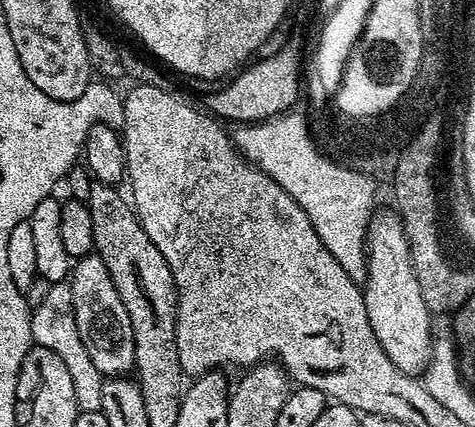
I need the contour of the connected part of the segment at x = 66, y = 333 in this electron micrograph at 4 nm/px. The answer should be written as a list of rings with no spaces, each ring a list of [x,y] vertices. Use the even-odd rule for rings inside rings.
[[[69,282],[50,284],[48,297],[40,301],[30,313],[30,328],[32,337],[37,346],[44,349],[52,349],[64,366],[68,368],[68,374],[72,377],[72,390],[76,392],[76,405],[79,411],[101,411],[100,389],[104,382],[104,376],[92,365],[84,344],[80,341],[80,333],[76,333],[76,317],[72,313],[72,289]]]

